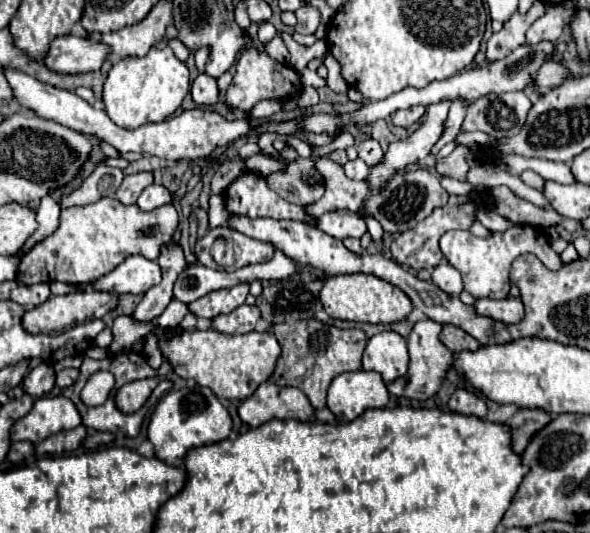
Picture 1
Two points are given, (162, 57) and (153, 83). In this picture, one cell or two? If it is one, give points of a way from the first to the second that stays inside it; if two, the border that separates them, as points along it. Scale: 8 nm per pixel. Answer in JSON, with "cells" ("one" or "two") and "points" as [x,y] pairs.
{"cells":"one","points":[[159,70]]}

